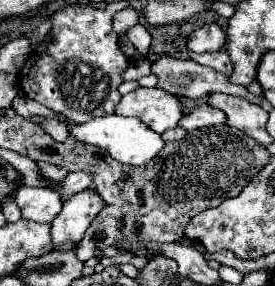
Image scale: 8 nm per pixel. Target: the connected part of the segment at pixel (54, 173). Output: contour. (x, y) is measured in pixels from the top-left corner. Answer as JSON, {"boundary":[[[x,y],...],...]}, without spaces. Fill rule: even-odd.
{"boundary":[[[35,162],[35,164],[39,166],[39,176],[45,182],[57,182],[63,176],[67,176],[67,170],[63,166],[55,166],[55,164],[49,164],[49,162]]]}

